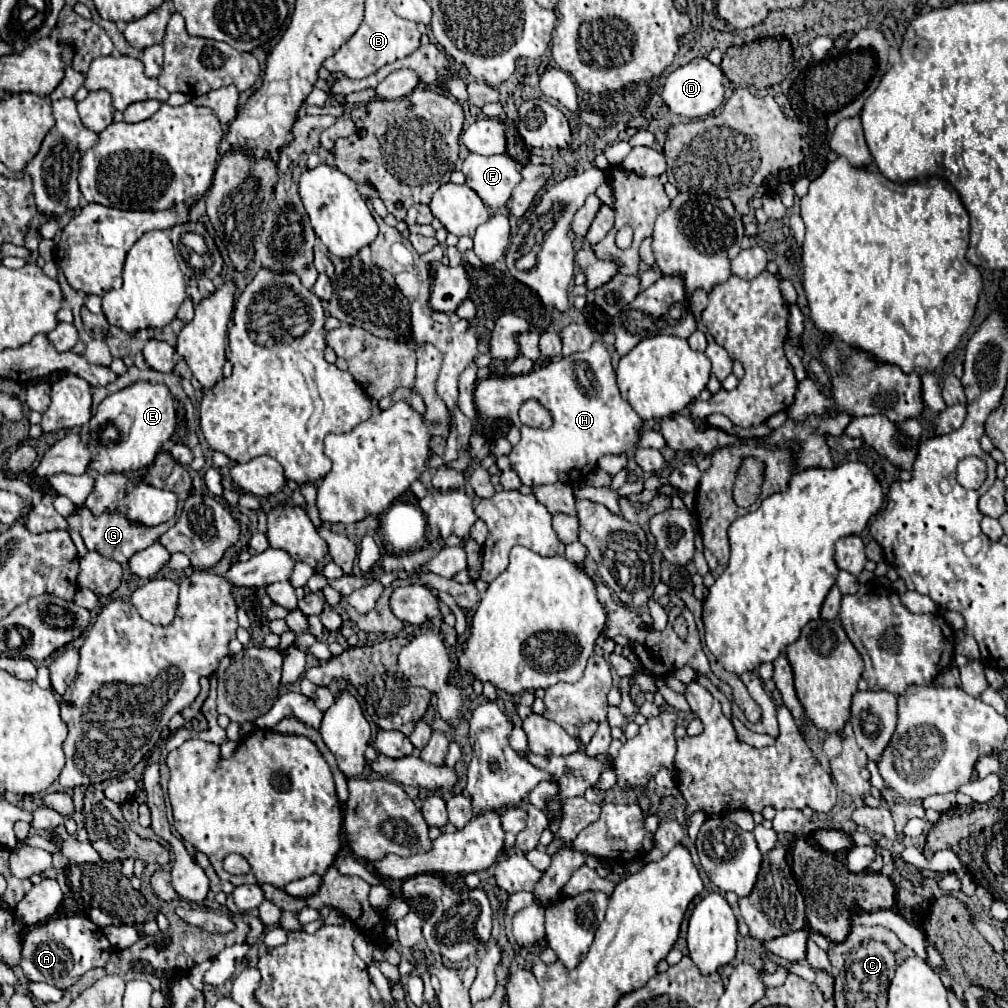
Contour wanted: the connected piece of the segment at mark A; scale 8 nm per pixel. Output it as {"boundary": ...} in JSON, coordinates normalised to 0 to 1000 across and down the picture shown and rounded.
{"boundary":[[[85,909],[50,911],[30,921],[30,925],[24,929],[20,960],[24,962],[24,968],[28,972],[48,974],[60,982],[65,982],[83,964],[105,958],[111,944],[113,944],[111,937],[89,911]]]}

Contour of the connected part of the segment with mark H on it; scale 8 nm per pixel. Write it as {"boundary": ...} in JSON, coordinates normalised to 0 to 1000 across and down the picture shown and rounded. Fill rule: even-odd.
{"boundary":[[[591,337],[585,347],[581,349],[571,349],[565,353],[556,355],[554,359],[546,359],[542,363],[534,363],[526,367],[524,371],[516,373],[502,373],[502,375],[480,375],[472,379],[470,387],[470,399],[474,411],[482,415],[504,415],[518,431],[516,438],[508,444],[506,448],[506,458],[508,464],[514,468],[518,480],[522,482],[538,482],[538,480],[548,480],[548,478],[562,478],[562,480],[571,480],[581,476],[581,472],[591,466],[593,456],[601,450],[621,450],[627,444],[631,444],[635,429],[639,425],[639,417],[625,405],[623,399],[617,397],[613,383],[611,383],[611,373],[609,365],[605,361],[605,351],[599,343],[599,339]],[[524,395],[536,397],[550,413],[550,421],[544,427],[532,427],[526,423],[520,423],[514,417],[514,405],[518,399]]]}

